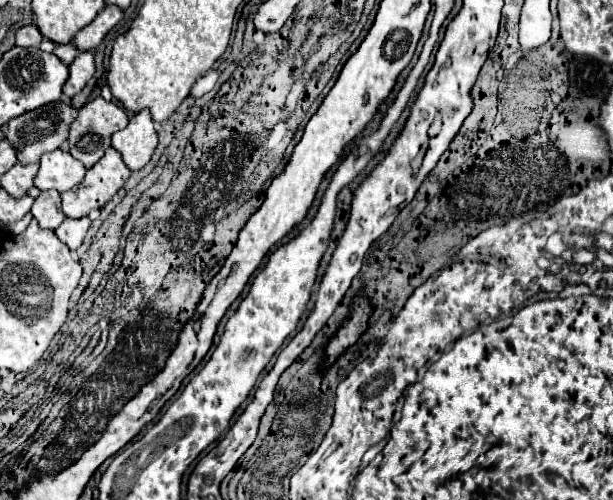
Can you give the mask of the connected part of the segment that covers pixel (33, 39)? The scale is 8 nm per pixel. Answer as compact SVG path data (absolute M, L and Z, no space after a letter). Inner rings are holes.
M34 24L22 26L22 28L16 32L16 46L30 48L30 46L38 46L40 42L42 42L42 34L38 32L38 28L36 28Z

